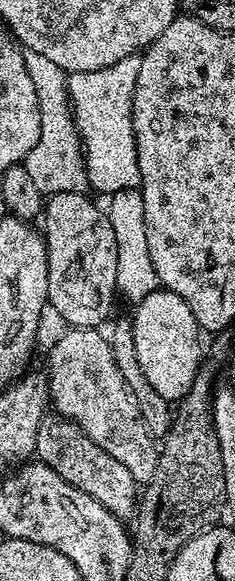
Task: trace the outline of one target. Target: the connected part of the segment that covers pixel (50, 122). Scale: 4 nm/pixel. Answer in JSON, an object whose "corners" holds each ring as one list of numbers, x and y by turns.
{"corners":[[24,48,23,54,30,82,34,82,34,94,38,94,38,110,42,114,42,134,38,134,38,143,24,159,23,166,43,194,84,192,89,187,88,171,84,165,80,132,76,129,72,106,68,102,68,76,55,62,50,62,50,58,38,54,38,50]]}

